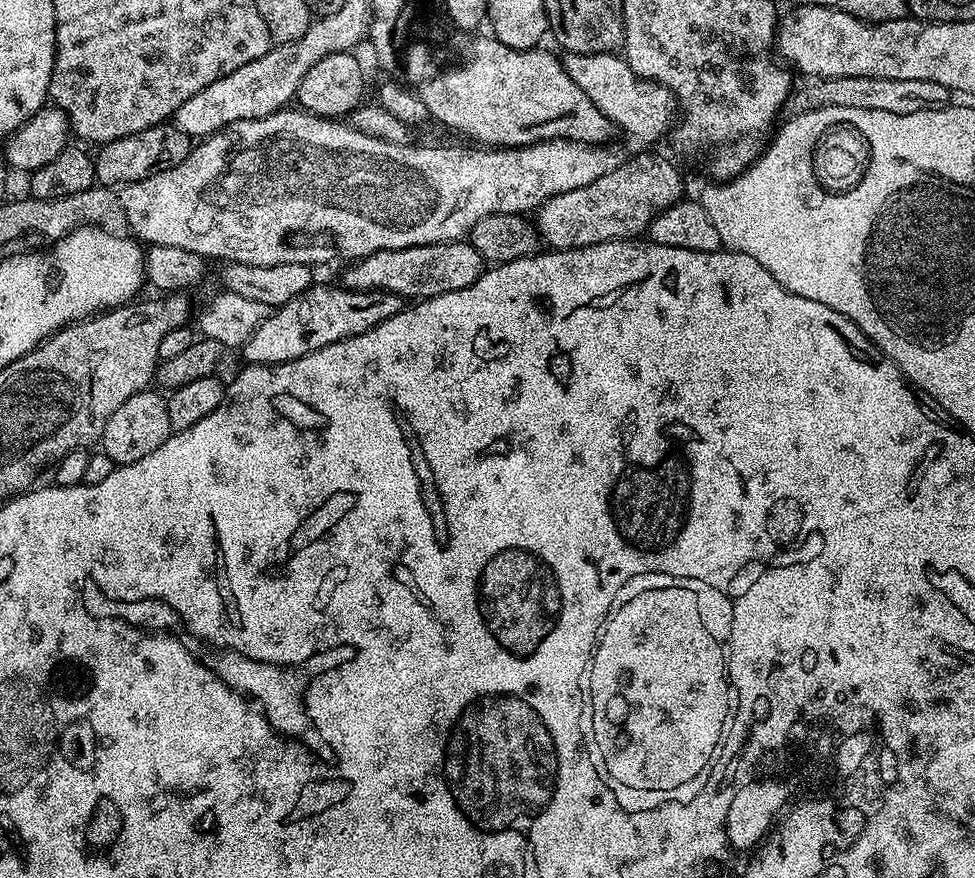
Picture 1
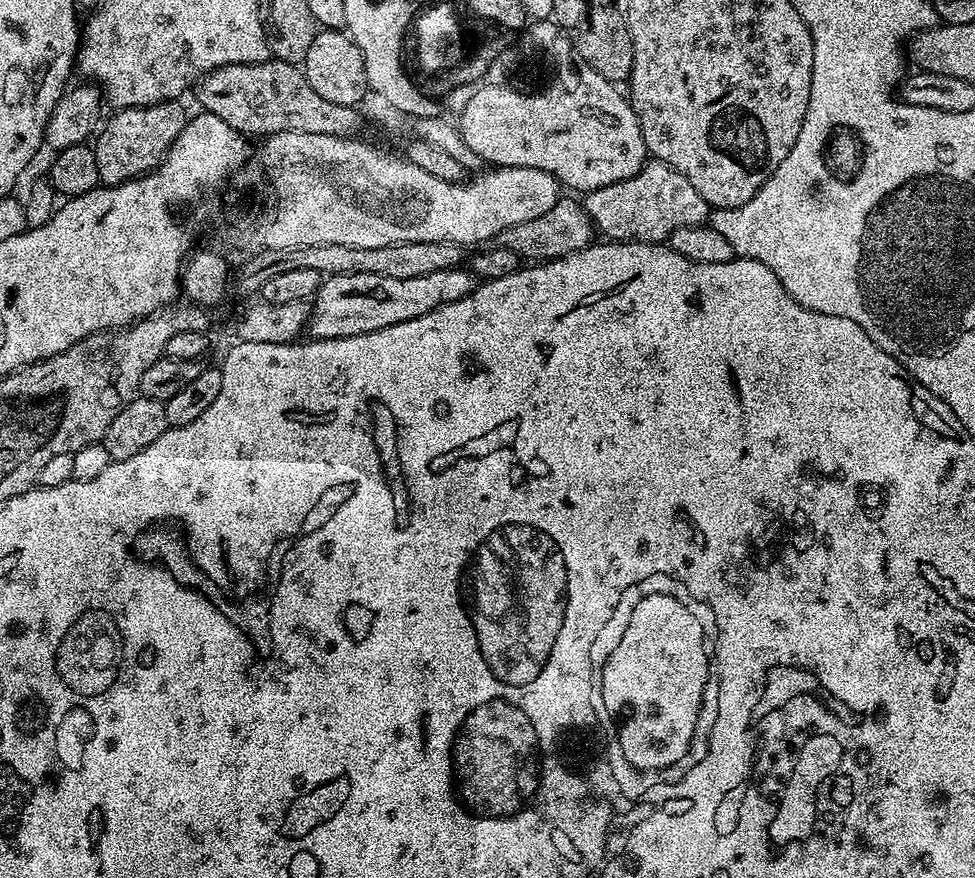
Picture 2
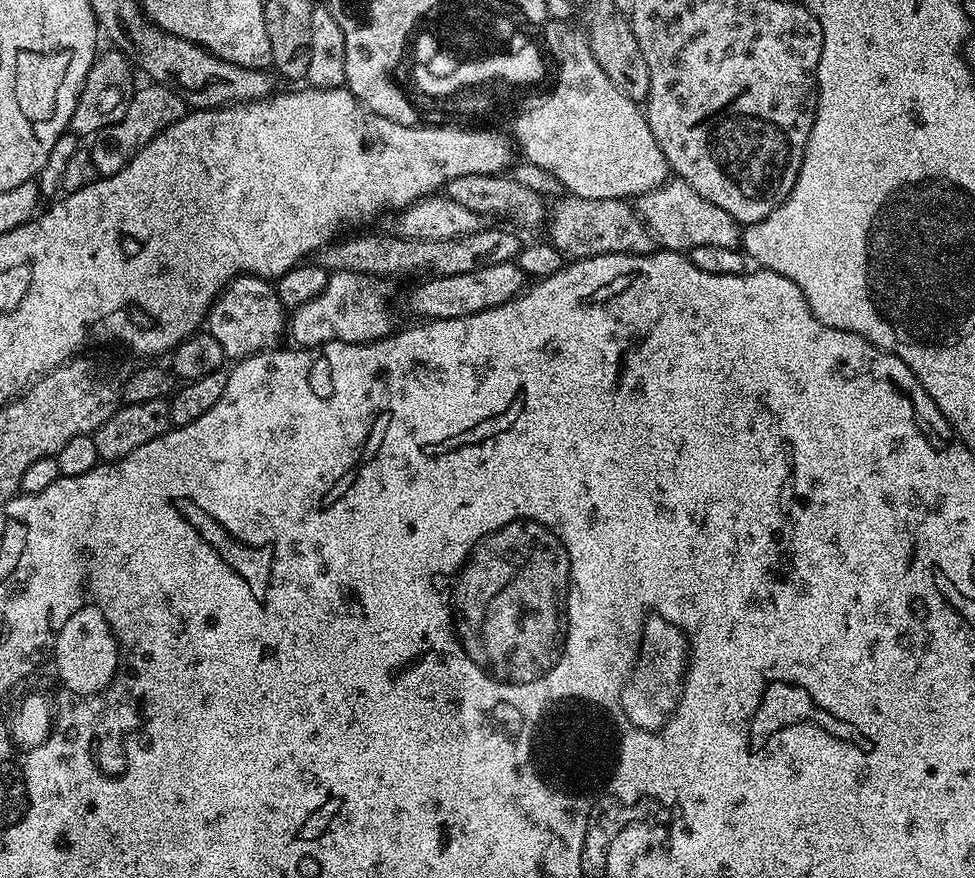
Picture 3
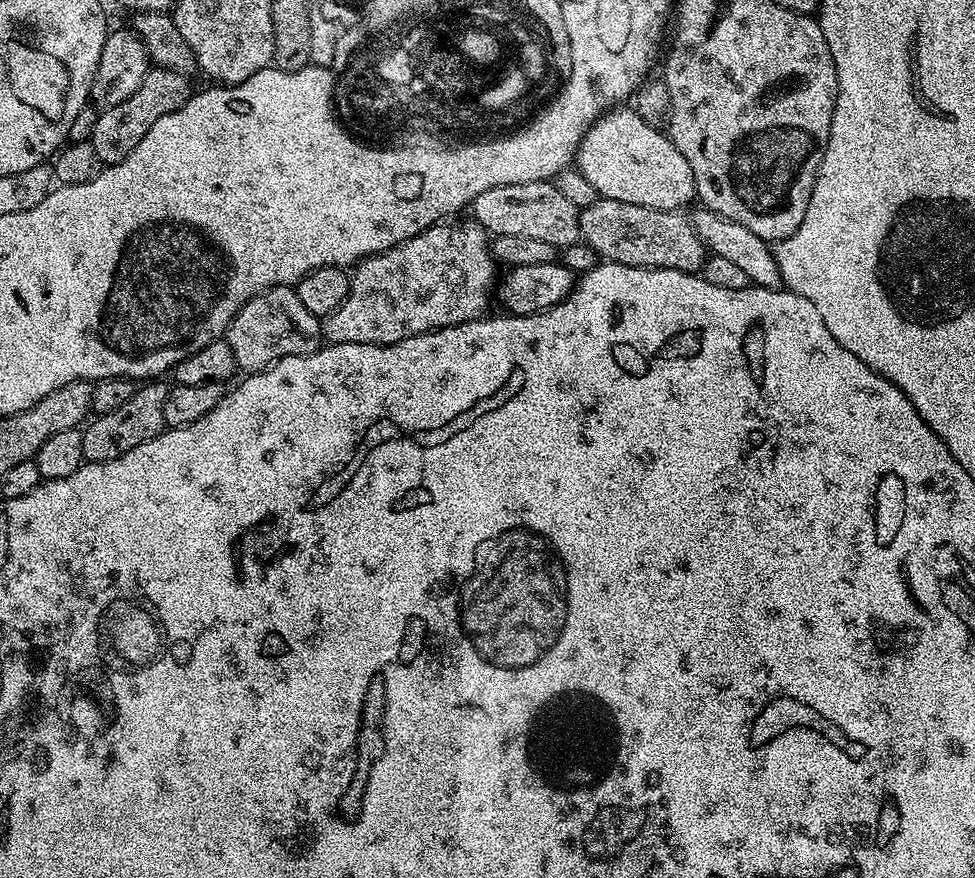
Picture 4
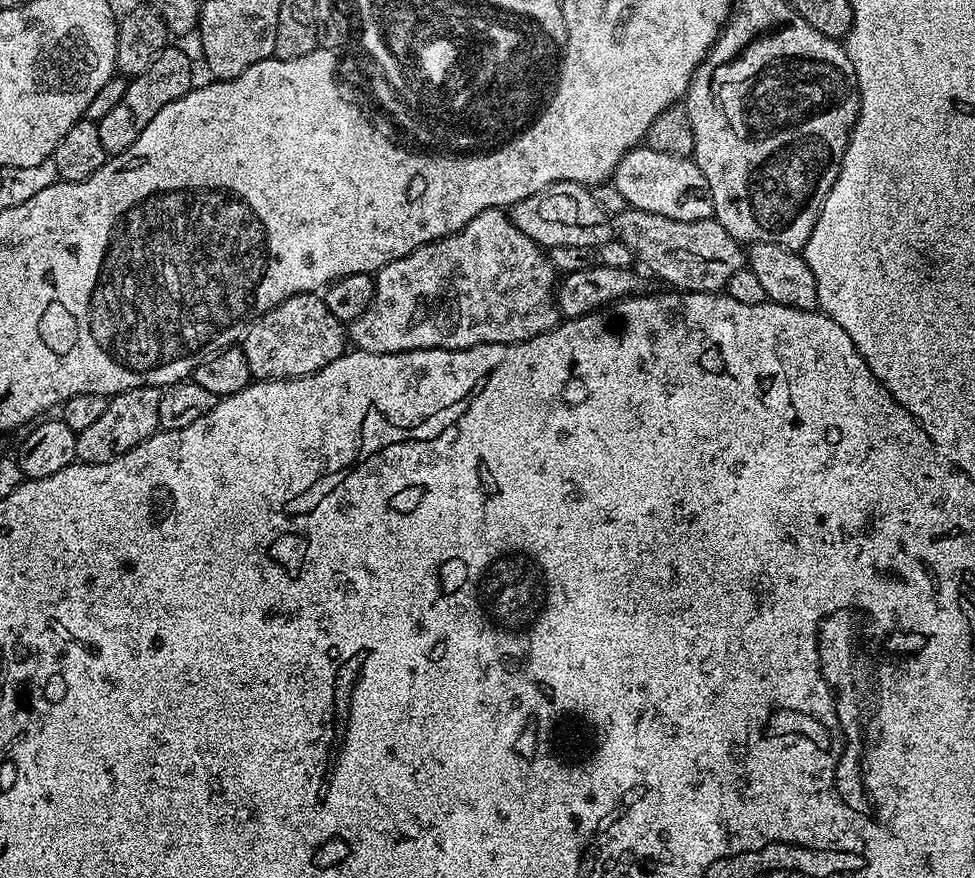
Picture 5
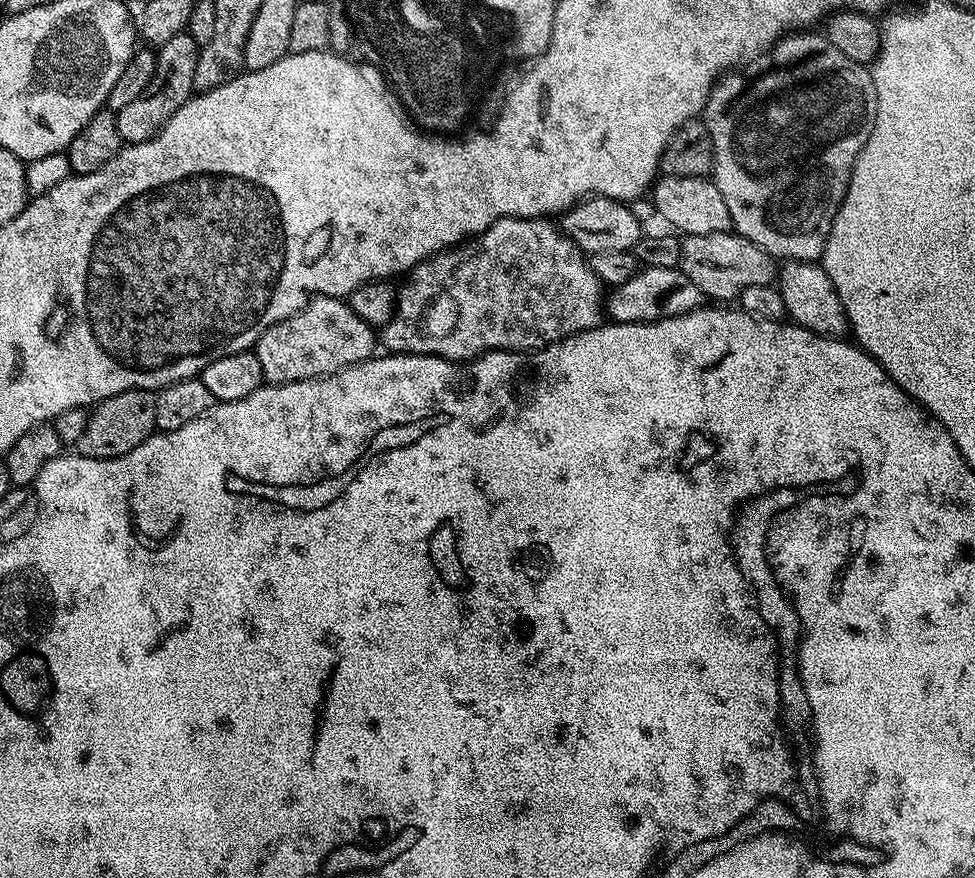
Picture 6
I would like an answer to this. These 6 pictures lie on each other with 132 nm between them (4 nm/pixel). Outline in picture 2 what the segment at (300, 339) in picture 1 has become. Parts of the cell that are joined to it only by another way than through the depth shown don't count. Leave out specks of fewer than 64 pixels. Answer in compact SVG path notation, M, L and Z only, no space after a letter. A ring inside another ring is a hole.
M464 266L450 270L434 270L434 274L418 274L418 278L382 278L382 274L330 276L321 279L320 289L311 301L306 332L313 340L337 340L358 334L370 334L374 330L382 330L398 322L410 322L410 318L422 318L422 314L430 314L430 310L438 310L438 306L443 304L458 302L466 298L466 294L473 292L477 283L477 277Z

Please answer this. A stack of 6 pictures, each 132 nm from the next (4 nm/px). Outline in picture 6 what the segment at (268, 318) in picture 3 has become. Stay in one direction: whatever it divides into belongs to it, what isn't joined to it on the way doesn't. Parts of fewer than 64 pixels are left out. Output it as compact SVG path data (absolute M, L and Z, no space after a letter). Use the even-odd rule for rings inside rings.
M313 296L300 311L290 318L270 326L256 339L254 351L258 363L262 366L265 381L270 384L289 384L299 380L317 380L319 376L329 376L341 372L364 360L371 360L378 348L377 333L339 296Z

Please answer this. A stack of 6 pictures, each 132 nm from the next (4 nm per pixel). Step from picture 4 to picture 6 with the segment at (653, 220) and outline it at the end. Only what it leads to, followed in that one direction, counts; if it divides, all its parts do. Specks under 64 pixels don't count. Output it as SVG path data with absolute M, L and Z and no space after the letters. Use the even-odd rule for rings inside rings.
M732 230L718 234L684 236L680 240L680 271L712 302L732 302L742 290L746 290L746 286L769 284L768 263L770 257L766 250L754 246L754 242L745 236L737 236Z

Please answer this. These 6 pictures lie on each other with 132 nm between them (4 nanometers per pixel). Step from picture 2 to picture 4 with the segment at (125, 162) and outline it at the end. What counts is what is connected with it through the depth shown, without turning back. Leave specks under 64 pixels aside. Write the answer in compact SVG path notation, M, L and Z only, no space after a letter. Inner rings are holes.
M149 67L146 78L142 78L142 86L126 98L126 102L118 102L118 106L103 109L94 122L91 137L94 154L98 154L101 165L107 166L122 162L146 138L146 130L158 122L158 118L166 118L166 114L174 114L191 96L194 88L188 85L189 77L183 72L166 70L165 68Z

